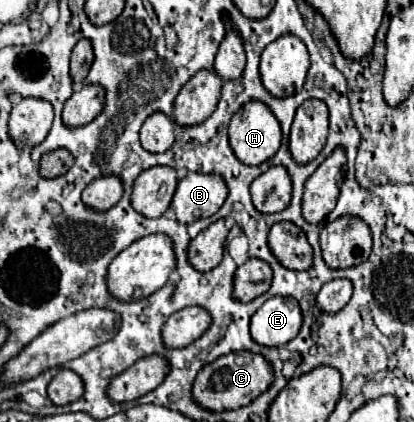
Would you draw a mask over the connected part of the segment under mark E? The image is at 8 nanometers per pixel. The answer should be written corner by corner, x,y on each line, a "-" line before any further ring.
291,297
267,299
251,319
251,335
259,345
279,347
297,337
303,325
299,303

